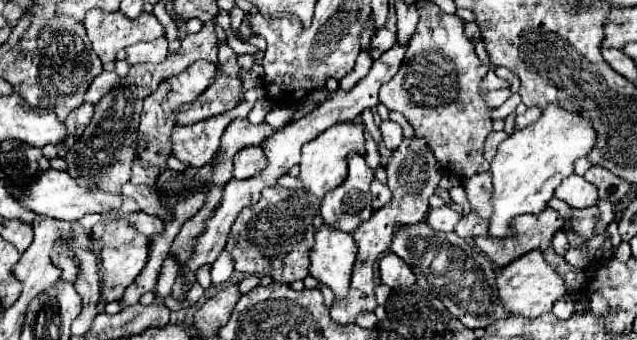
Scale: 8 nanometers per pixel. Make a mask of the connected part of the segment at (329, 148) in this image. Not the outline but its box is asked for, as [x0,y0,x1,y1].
[299,117,365,199]

